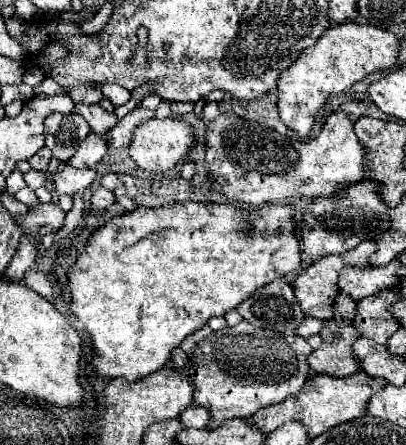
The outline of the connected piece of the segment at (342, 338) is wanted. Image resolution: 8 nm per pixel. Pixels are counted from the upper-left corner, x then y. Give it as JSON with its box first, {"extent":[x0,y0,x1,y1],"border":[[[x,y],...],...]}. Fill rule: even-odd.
{"extent":[308,324,358,376],"border":[[[346,324],[338,328],[336,340],[332,344],[322,342],[318,350],[312,350],[308,356],[308,366],[314,374],[330,374],[330,376],[350,376],[358,372],[358,362],[354,362],[354,354],[350,354],[350,346],[356,342],[358,330]]]}

